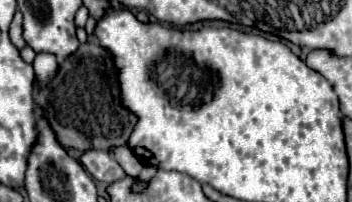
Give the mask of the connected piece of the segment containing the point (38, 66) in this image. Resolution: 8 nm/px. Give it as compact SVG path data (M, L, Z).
M37 53L33 61L35 81L45 81L45 77L53 77L53 73L57 73L57 65L59 61L51 53Z

